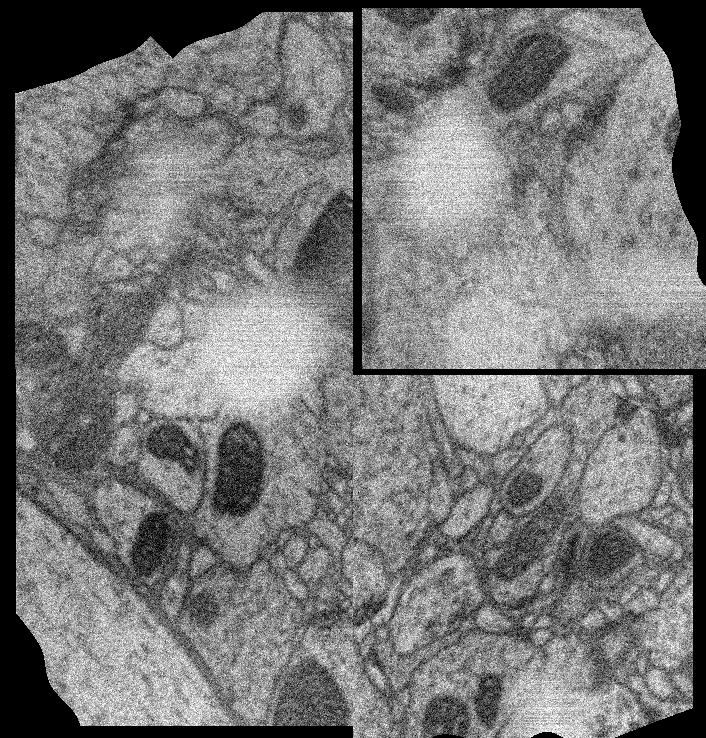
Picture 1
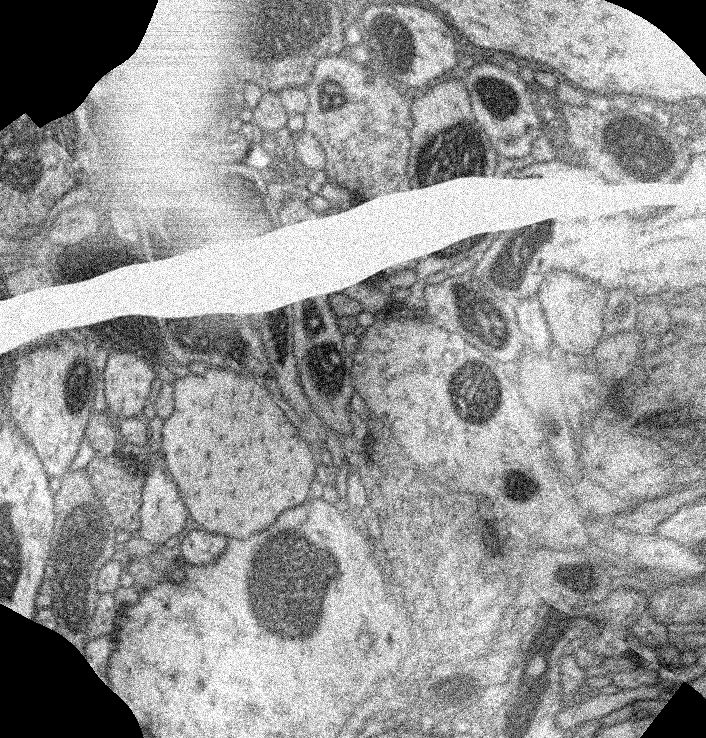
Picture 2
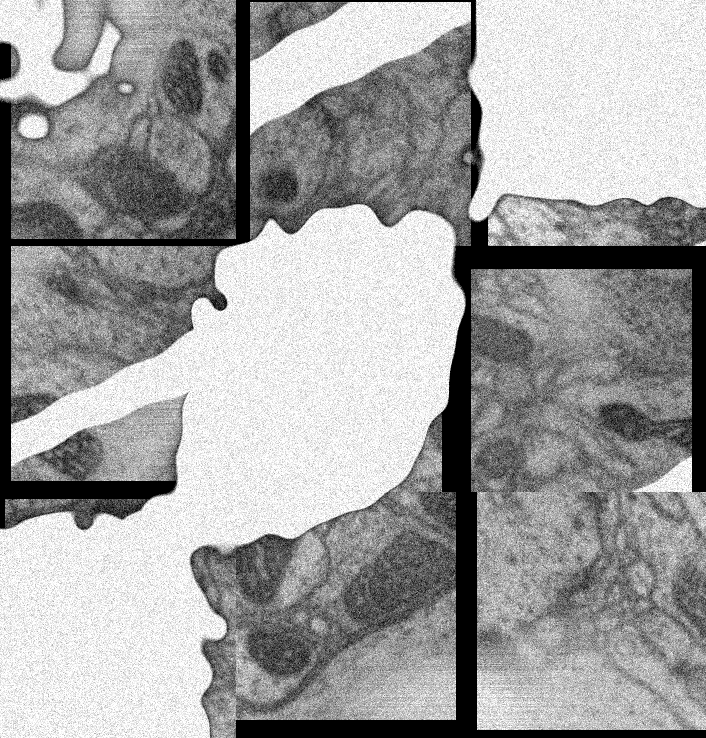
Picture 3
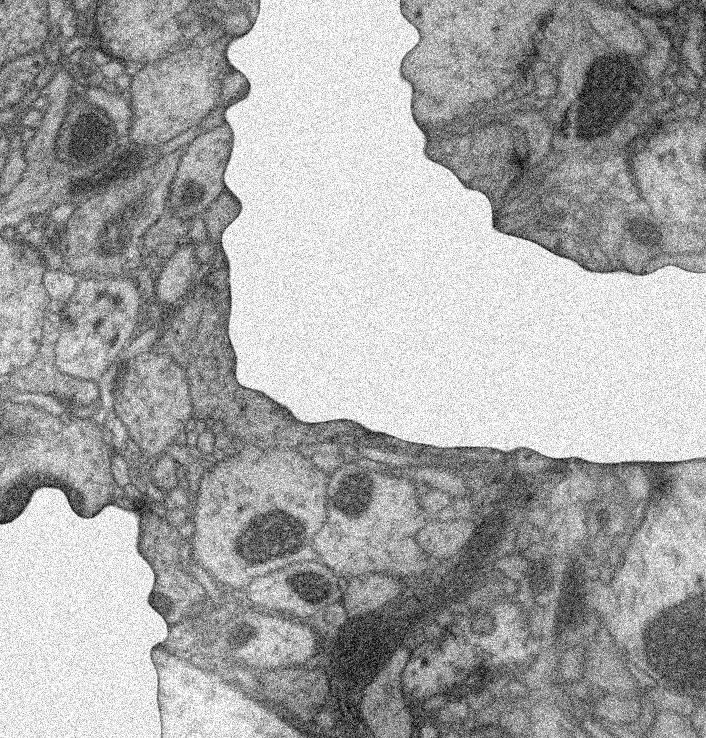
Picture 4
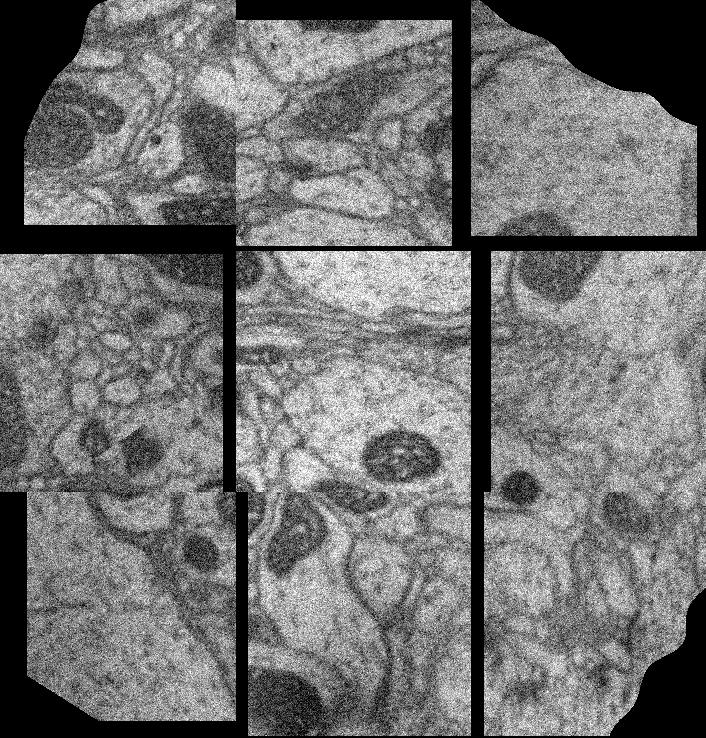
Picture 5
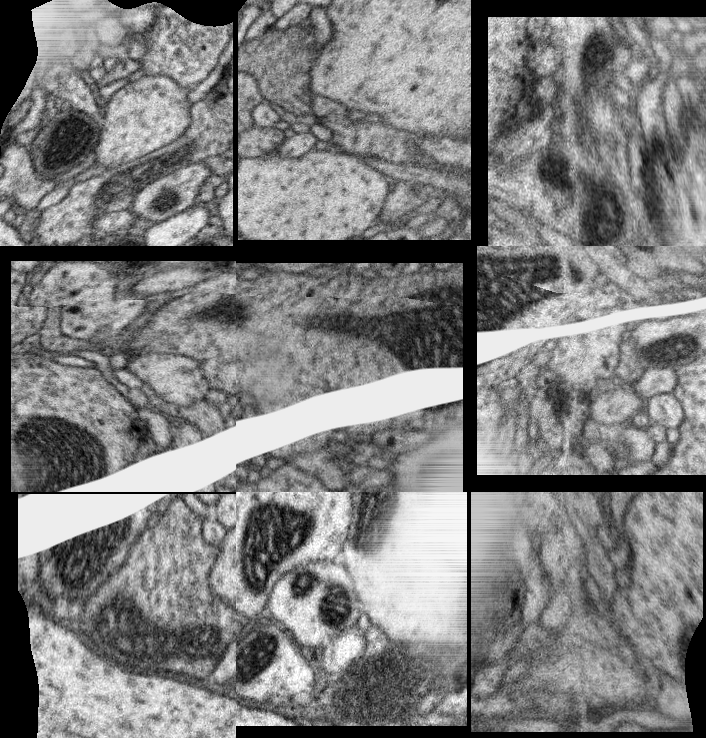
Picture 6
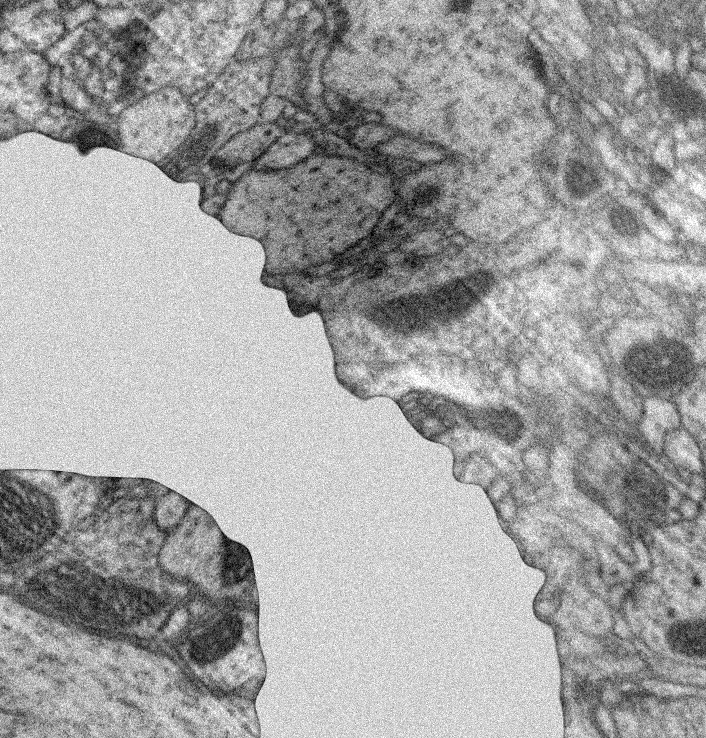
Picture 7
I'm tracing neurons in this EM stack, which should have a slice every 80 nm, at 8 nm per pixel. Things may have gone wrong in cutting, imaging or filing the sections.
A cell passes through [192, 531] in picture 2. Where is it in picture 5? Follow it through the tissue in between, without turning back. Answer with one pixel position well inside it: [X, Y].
[433, 223]

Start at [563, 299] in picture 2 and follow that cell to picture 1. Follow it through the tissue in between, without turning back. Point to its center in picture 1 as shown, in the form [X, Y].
[162, 325]

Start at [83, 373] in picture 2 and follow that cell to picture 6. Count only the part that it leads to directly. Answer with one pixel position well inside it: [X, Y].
[146, 115]

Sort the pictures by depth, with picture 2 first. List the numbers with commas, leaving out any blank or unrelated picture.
2, 5, 3, 7, 6, 1, 4

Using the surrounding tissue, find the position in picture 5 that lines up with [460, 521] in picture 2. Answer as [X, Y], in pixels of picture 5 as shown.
[544, 412]

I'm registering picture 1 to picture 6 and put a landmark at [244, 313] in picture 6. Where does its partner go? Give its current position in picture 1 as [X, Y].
[396, 484]

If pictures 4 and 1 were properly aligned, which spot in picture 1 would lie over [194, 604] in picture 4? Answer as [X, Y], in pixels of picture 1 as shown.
[193, 566]

